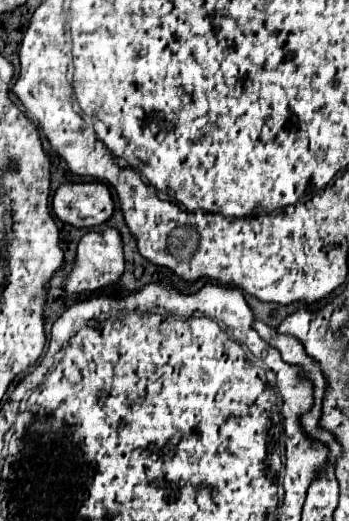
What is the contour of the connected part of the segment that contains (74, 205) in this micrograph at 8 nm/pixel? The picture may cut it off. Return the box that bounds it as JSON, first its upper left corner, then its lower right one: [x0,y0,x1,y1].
[52,183,114,227]

